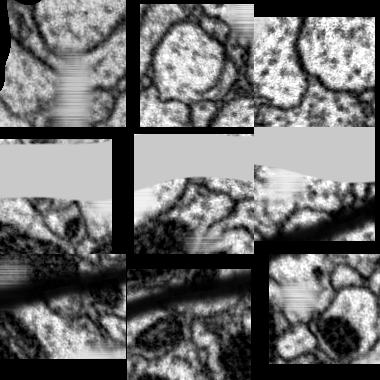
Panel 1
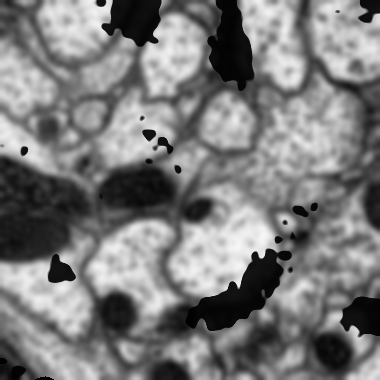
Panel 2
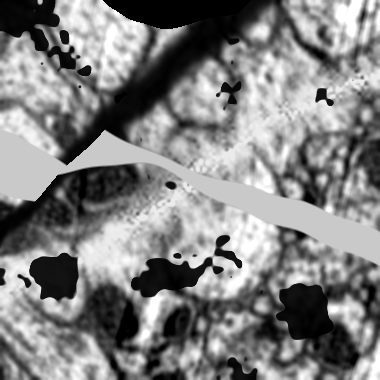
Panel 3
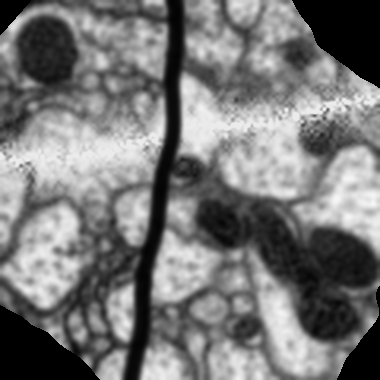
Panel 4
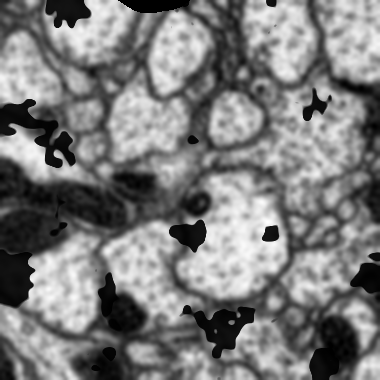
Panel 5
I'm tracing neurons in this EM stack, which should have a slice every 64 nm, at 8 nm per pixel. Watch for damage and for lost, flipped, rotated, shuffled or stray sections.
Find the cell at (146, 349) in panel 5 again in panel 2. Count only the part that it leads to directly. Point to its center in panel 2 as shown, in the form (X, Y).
(131, 352)

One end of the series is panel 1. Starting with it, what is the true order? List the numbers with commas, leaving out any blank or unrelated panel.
1, 2, 3, 4, 5

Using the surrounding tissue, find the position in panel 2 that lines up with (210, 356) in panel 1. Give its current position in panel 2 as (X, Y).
(223, 348)

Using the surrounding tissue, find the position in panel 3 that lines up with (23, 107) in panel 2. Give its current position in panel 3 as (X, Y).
(39, 105)

